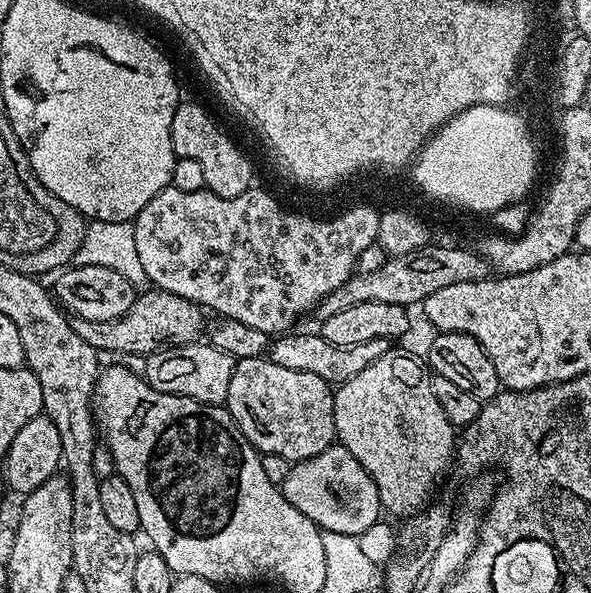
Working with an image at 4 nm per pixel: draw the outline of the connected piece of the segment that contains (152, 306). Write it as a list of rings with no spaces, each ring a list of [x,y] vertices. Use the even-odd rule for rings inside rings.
[[[159,290],[141,291],[136,301],[122,314],[122,318],[114,318],[110,322],[90,322],[81,316],[72,316],[72,329],[82,342],[90,342],[97,353],[104,352],[141,352],[147,354],[158,352],[165,346],[194,344],[205,335],[205,309],[192,300],[182,298],[178,294],[170,294]]]

